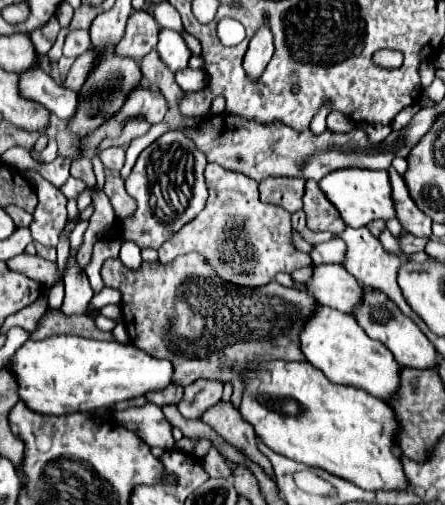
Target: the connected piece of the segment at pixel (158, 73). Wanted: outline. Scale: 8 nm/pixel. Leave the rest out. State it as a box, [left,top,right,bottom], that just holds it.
[139,50,185,108]

